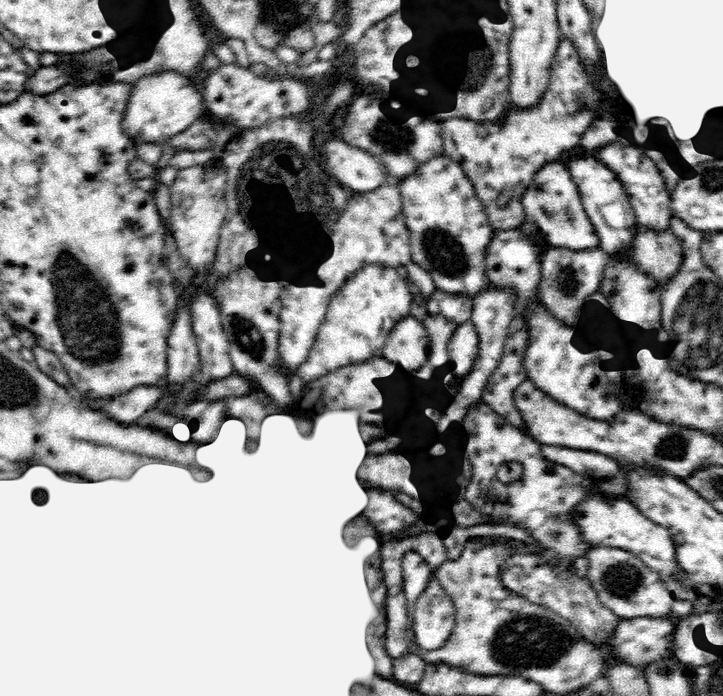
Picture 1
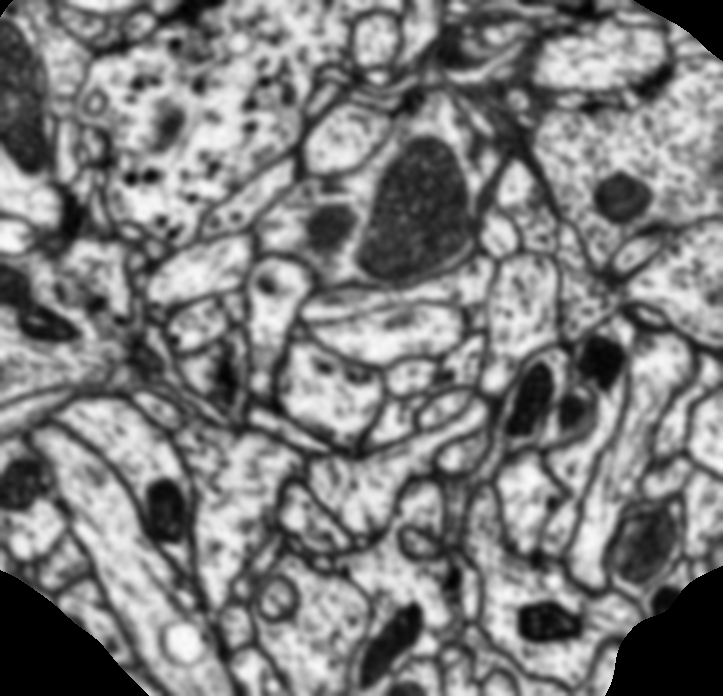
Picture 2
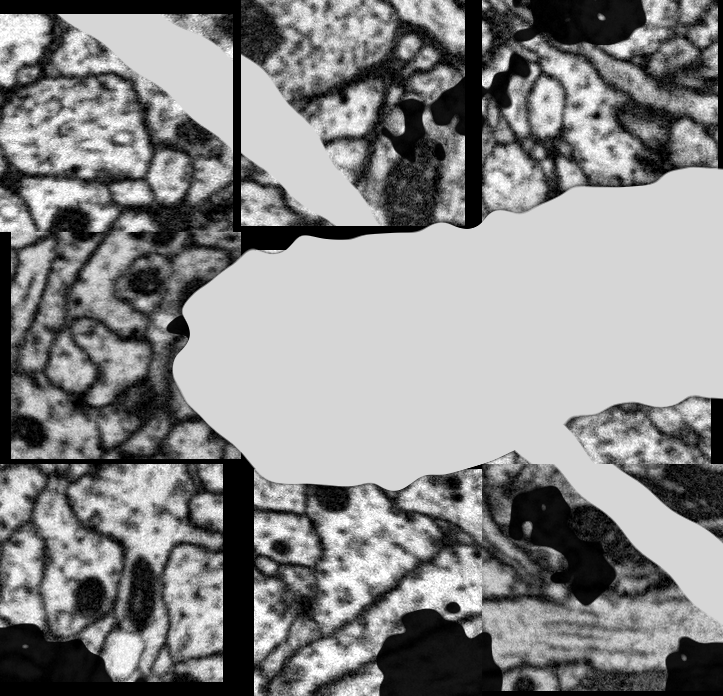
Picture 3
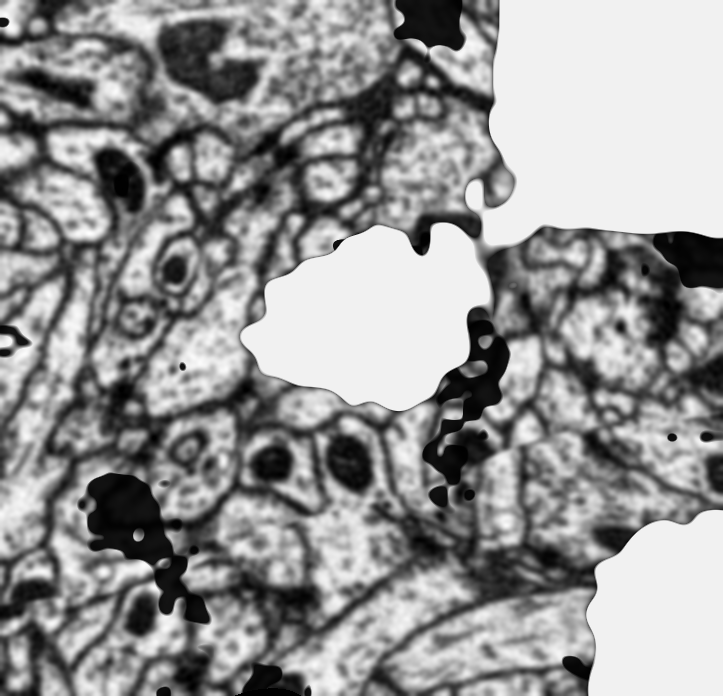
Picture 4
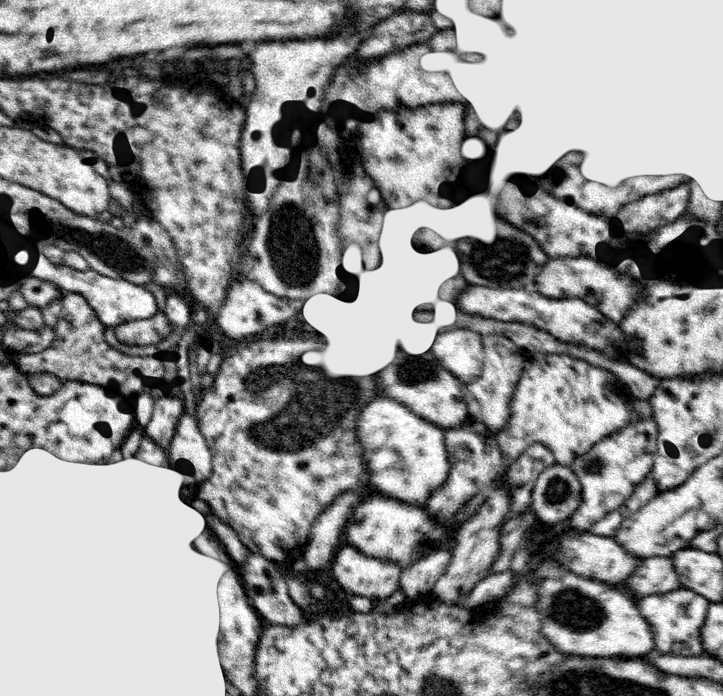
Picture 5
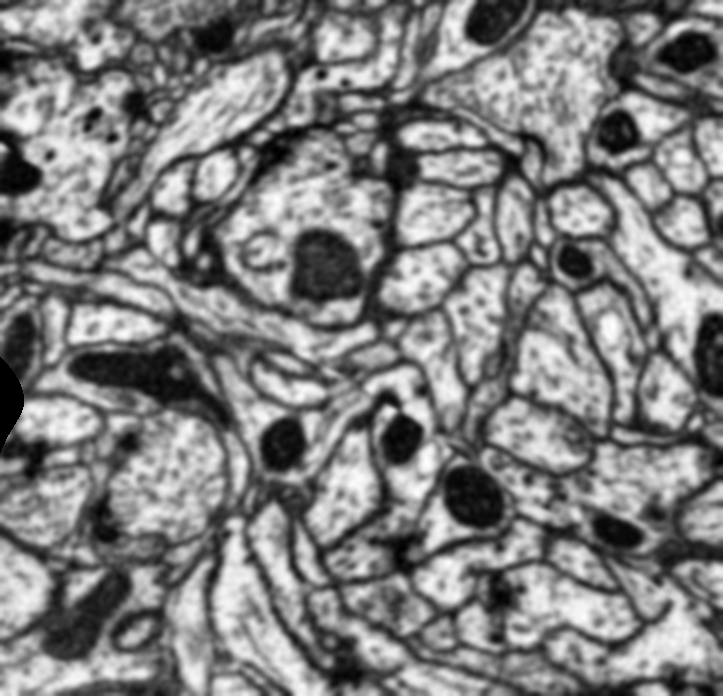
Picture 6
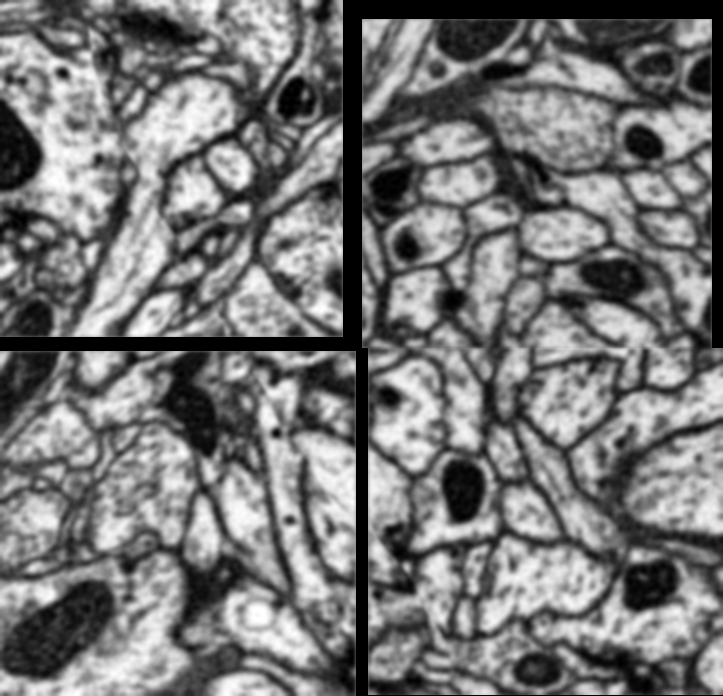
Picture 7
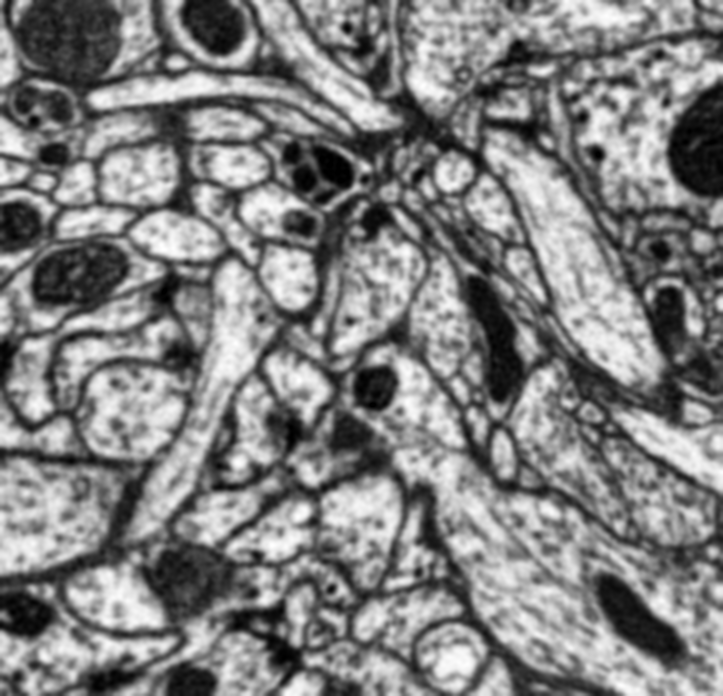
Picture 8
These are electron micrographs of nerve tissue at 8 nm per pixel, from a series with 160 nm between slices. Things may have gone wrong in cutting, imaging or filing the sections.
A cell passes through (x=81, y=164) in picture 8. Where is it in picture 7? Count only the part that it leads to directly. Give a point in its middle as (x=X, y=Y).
(x=652, y=191)

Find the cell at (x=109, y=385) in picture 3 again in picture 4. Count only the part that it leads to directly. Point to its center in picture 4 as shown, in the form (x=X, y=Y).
(x=138, y=319)

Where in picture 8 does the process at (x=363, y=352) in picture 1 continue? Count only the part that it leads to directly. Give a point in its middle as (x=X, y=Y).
(x=276, y=213)

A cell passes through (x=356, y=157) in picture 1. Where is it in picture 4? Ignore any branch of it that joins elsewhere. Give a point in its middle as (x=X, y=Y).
(x=330, y=182)

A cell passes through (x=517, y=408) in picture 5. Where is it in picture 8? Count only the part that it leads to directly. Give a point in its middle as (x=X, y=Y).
(x=158, y=341)

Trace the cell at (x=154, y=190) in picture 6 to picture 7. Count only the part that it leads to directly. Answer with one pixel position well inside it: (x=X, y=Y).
(x=194, y=194)

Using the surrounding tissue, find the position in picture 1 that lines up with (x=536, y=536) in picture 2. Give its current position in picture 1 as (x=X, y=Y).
(x=609, y=388)

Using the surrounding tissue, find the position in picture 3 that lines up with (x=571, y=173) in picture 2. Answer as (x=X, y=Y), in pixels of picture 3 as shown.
(x=335, y=47)

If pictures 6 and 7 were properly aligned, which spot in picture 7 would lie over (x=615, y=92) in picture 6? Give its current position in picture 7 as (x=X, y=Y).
(x=622, y=115)

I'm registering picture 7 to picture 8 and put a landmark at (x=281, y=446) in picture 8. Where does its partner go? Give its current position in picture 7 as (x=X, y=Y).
(x=444, y=435)

